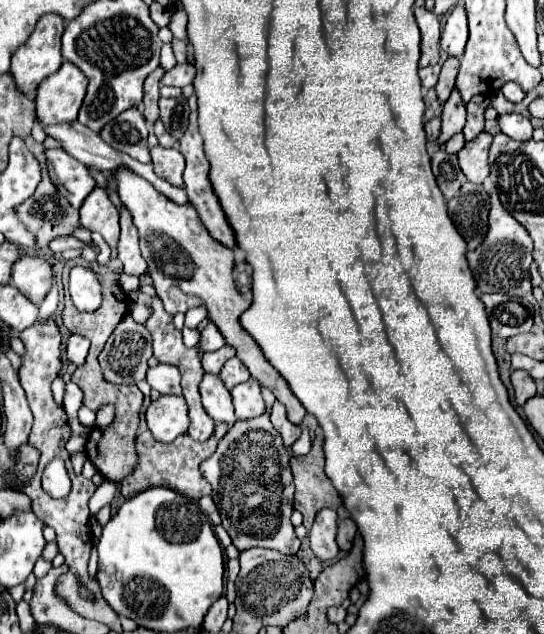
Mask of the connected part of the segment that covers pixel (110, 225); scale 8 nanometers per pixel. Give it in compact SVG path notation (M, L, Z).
M94 187L94 191L84 199L80 207L80 223L90 231L100 233L110 247L116 247L120 237L118 209L108 199L108 193L104 189Z

